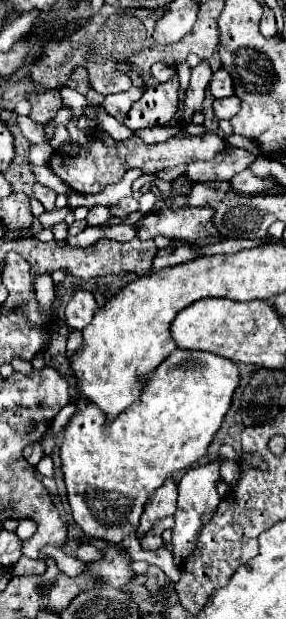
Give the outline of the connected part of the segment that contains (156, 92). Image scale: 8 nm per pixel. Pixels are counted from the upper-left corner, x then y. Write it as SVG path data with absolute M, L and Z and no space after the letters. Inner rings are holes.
M174 74L168 82L148 86L144 96L130 108L124 126L130 130L166 126L178 112L178 76Z

